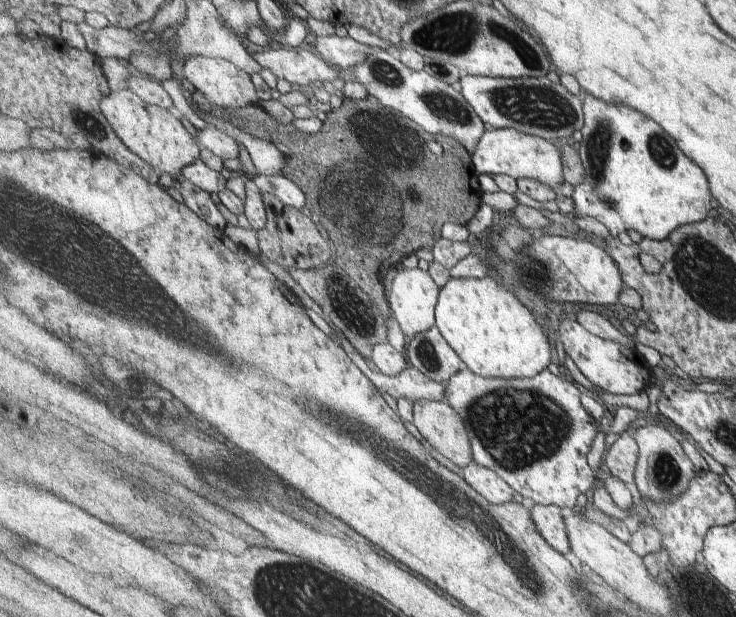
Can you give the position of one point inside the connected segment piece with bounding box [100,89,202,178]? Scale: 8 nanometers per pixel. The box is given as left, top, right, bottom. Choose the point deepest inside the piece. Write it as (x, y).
(153, 133)

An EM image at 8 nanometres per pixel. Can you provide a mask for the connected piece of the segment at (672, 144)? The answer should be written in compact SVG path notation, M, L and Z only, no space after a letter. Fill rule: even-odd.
M587 94L585 126L581 133L580 154L587 174L581 184L574 185L574 215L591 216L598 220L606 226L610 236L616 237L621 232L635 230L643 237L649 236L657 241L667 240L680 226L706 220L709 210L713 209L713 196L709 192L705 172L679 150L677 142L669 138L669 134L665 134L665 130L657 122L653 122L651 118L647 120L645 114L639 114L637 110L627 106L605 104Z

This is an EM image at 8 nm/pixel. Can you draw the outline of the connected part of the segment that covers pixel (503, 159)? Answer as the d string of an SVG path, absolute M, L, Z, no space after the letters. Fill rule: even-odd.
M488 128L479 140L475 152L471 153L471 160L477 174L487 174L493 178L497 174L507 174L513 178L530 178L543 182L545 186L553 188L559 194L558 187L565 180L565 166L563 166L563 154L555 141L547 140L541 136L519 132L513 128L495 129Z

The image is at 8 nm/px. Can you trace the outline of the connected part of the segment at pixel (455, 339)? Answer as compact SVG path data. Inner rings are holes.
M452 278L442 289L436 308L436 325L461 356L464 367L491 378L535 378L551 364L551 342L545 328L537 322L535 314L517 300L517 296L497 278Z

